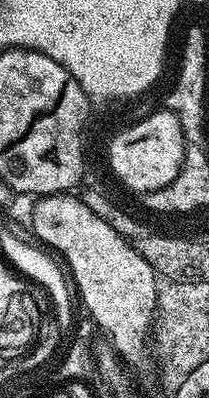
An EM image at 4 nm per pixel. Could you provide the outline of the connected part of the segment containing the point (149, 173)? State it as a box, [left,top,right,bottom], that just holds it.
[109,110,188,190]

